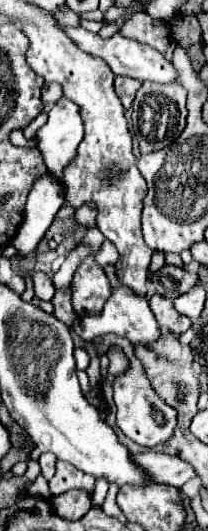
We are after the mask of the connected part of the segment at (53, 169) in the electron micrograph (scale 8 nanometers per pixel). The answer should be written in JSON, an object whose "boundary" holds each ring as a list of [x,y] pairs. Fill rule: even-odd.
{"boundary":[[[62,97],[48,113],[48,123],[34,135],[38,141],[36,149],[46,161],[46,169],[54,179],[62,185],[66,193],[66,183],[62,179],[62,171],[74,161],[78,153],[78,143],[82,141],[84,127],[78,113],[78,107]]]}

